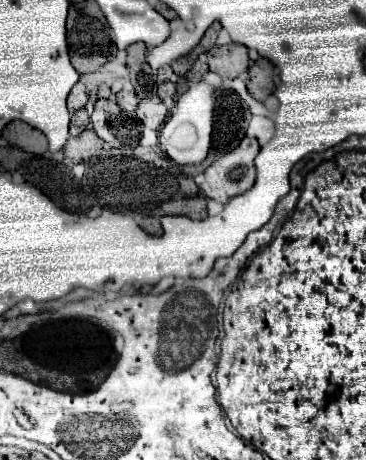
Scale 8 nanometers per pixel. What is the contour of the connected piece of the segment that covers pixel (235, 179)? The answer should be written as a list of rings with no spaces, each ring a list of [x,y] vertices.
[[[244,138],[236,150],[220,156],[204,172],[206,176],[202,184],[204,194],[224,204],[230,198],[250,190],[256,182],[254,158],[258,152],[260,152],[258,142],[254,138]]]

